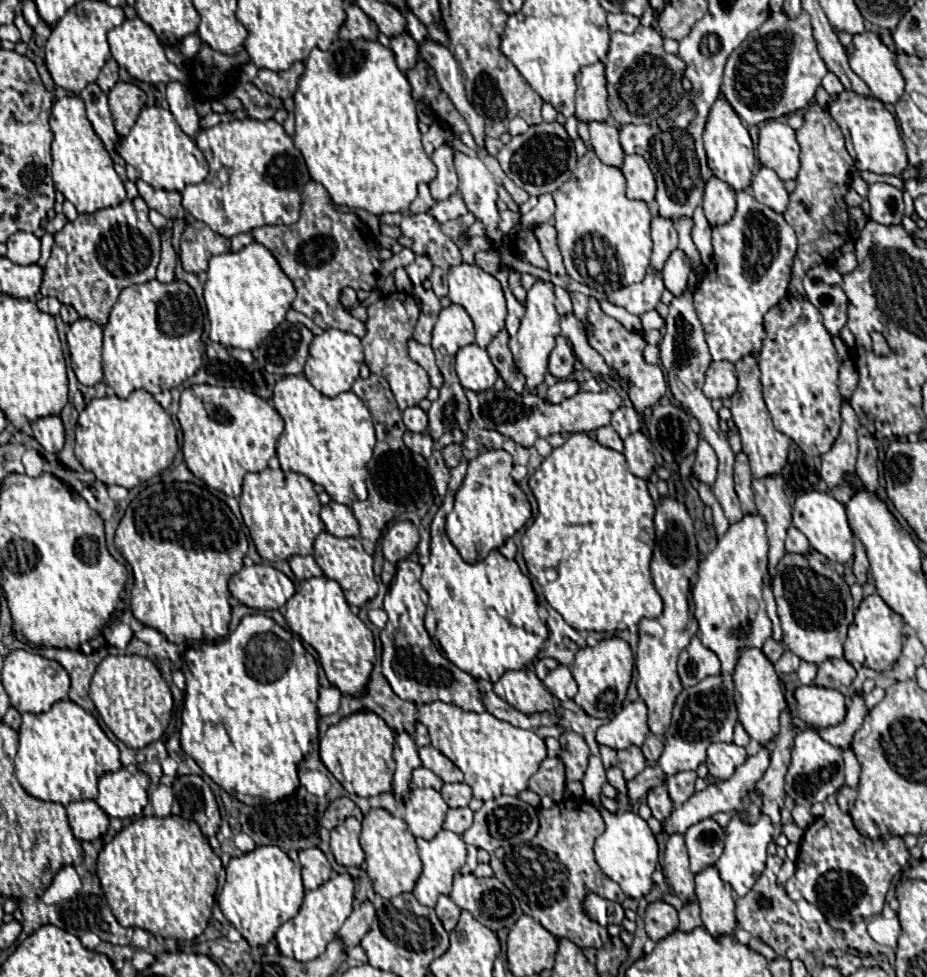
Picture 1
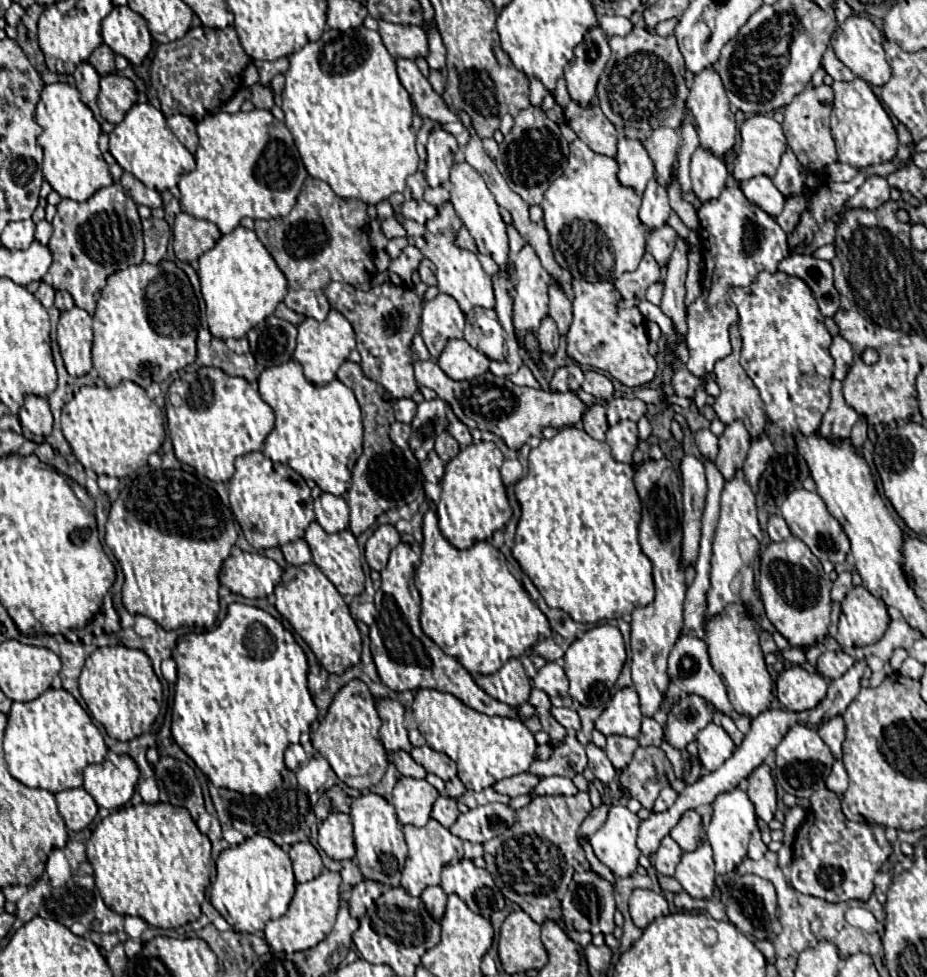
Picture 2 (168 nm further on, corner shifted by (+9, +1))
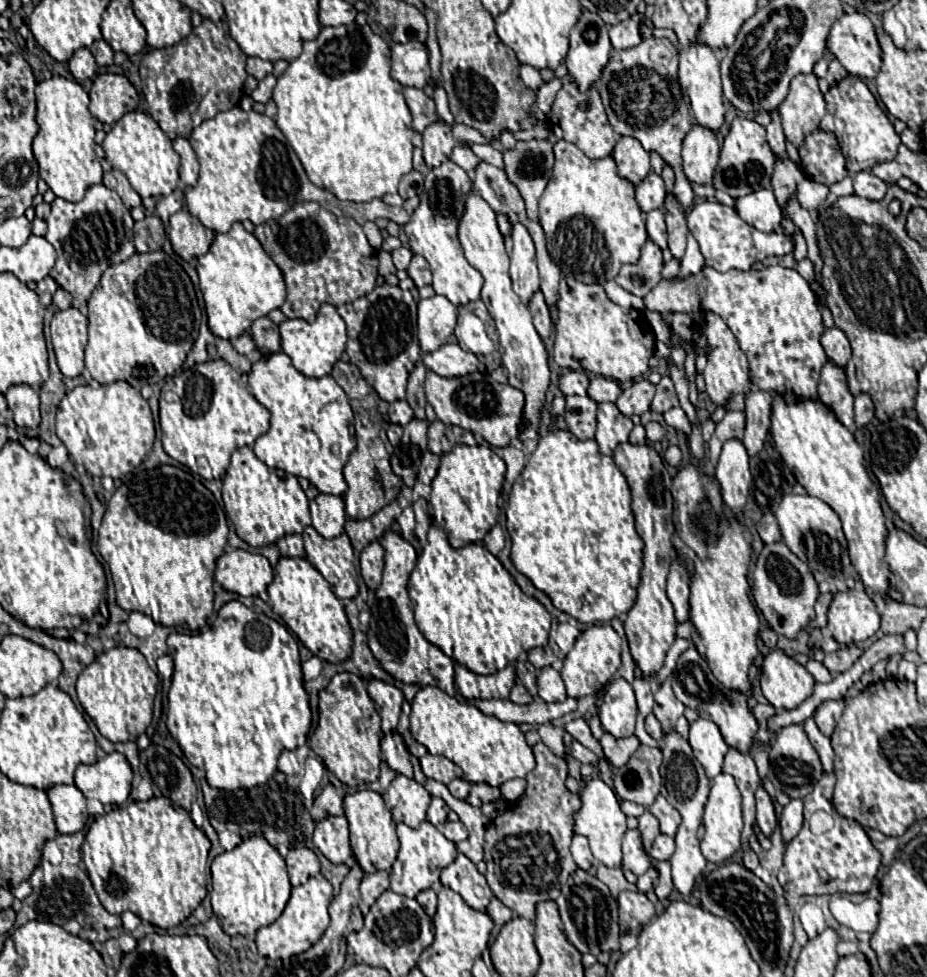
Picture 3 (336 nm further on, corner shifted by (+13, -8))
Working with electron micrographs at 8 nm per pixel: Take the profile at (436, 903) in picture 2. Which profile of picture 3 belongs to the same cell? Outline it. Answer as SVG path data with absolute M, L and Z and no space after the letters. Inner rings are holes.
M423 890L423 892L419 892L417 894L417 902L425 908L425 912L429 914L429 916L433 916L435 914L435 910L437 910L437 894L435 894L435 890Z

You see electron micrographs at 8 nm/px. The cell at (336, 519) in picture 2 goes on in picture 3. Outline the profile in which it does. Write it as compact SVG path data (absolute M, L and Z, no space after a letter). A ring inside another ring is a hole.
M319 494L311 502L311 518L313 518L313 528L327 538L335 538L343 532L347 514L345 514L345 504L341 496L333 494Z

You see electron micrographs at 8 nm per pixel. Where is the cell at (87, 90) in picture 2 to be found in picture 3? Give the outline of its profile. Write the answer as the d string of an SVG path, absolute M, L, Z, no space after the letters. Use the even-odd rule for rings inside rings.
M79 48L79 50L71 56L71 60L69 60L69 70L71 70L71 74L73 74L77 80L93 78L93 76L95 76L97 64L95 64L95 58L93 58L93 54L89 52L89 48Z

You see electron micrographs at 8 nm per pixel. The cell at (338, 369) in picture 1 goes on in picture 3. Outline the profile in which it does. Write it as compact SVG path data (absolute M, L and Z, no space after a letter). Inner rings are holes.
M327 302L321 304L315 322L307 322L301 318L287 318L279 324L279 332L281 332L283 352L291 358L293 366L309 378L321 378L321 376L331 374L331 368L341 358L345 350L345 342L347 342L345 322L337 314L337 308Z

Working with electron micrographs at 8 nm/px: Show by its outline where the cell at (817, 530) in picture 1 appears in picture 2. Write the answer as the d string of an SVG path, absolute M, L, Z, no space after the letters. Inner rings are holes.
M795 489L783 501L781 513L783 513L783 519L787 521L791 533L795 537L799 537L819 561L833 561L833 563L845 561L845 555L849 553L849 539L847 539L845 531L841 529L839 521L829 515L825 501L817 493L811 493L807 489Z

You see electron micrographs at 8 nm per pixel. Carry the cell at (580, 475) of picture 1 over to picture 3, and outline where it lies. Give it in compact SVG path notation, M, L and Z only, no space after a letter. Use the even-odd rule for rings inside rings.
M551 430L545 432L539 438L539 444L535 448L535 452L529 456L527 466L523 468L521 476L515 480L513 490L509 494L509 508L507 508L507 532L511 534L511 560L515 564L515 568L519 572L523 572L533 584L535 588L543 590L553 604L561 610L571 614L573 618L577 618L583 624L593 624L593 622L609 622L625 612L629 612L631 604L635 602L637 596L637 586L639 586L639 572L641 572L641 556L643 556L643 540L639 538L639 534L635 532L635 520L633 520L633 512L631 512L631 490L627 486L625 476L619 472L619 468L615 466L611 456L605 456L599 452L599 444L589 438L589 440L579 440L577 436L573 436L569 430Z

